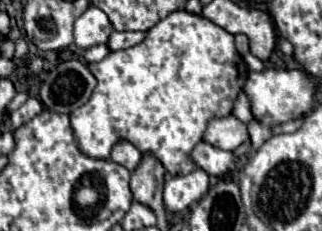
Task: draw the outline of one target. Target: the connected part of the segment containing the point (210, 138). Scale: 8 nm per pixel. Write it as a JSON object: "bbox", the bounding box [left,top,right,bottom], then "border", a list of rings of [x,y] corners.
{"bbox":[204,116,248,150],"border":[[[236,116],[210,120],[204,134],[204,142],[210,142],[220,150],[236,150],[246,140],[248,140],[248,124],[240,122]]]}

